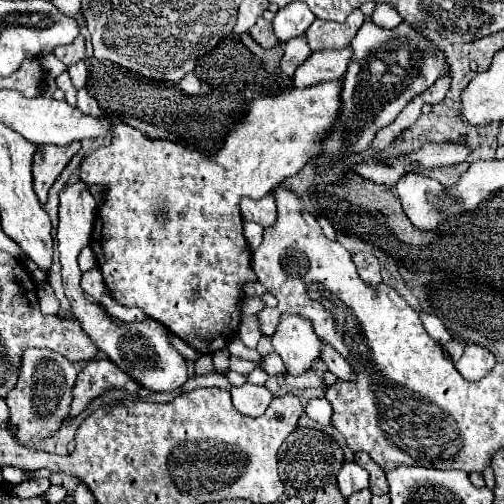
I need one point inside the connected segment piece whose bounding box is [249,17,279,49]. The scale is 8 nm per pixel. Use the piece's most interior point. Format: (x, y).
(262, 32)

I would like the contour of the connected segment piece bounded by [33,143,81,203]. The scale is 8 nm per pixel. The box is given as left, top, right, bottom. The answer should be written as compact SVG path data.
M71 143L67 147L37 147L33 157L33 181L35 193L41 203L47 201L47 191L71 161L71 157L81 149L81 143Z

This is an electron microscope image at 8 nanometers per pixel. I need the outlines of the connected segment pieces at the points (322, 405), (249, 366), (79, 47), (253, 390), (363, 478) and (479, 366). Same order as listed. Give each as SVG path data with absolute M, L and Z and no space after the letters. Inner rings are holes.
M313 399L313 401L309 401L305 413L307 413L313 421L319 421L321 425L329 425L329 423L331 423L331 413L333 413L333 409L331 409L331 405L327 403L327 399Z
M231 357L229 363L231 363L231 371L243 373L243 375L249 375L249 373L255 369L255 363L245 361L245 359L237 359L237 357Z
M79 35L71 45L57 47L53 53L55 53L67 67L69 67L69 65L75 65L75 63L79 63L81 59L85 59L85 37Z
M245 383L241 387L233 387L231 395L233 395L233 405L237 407L237 411L247 417L263 415L273 399L273 395L267 387L251 385L251 383Z
M345 461L339 475L337 475L337 485L339 485L341 495L347 499L355 491L361 491L361 489L369 487L369 475L355 461Z
M469 345L455 367L463 375L463 379L479 381L491 371L491 367L495 367L495 355L485 347Z

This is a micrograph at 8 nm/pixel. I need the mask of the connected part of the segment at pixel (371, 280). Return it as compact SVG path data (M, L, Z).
M357 253L353 255L353 263L357 265L357 273L359 277L367 283L367 285L377 285L381 281L379 275L379 261L369 255L369 253Z

